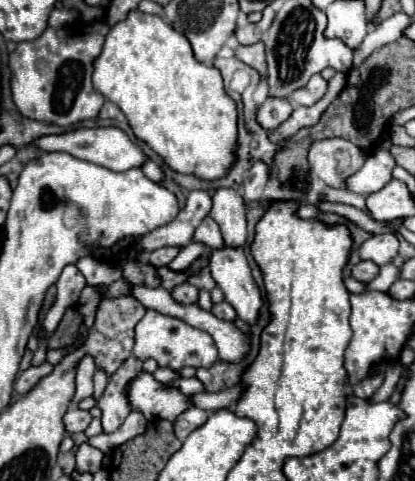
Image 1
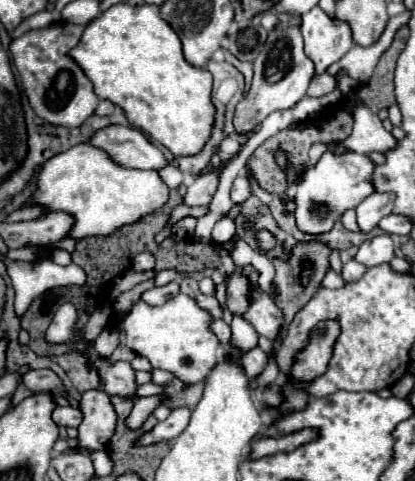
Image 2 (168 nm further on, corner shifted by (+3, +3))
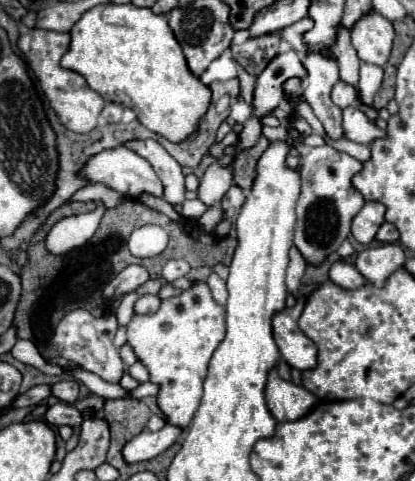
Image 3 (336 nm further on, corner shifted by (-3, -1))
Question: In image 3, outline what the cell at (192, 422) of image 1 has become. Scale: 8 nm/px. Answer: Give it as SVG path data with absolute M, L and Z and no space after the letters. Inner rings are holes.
M165 423L165 427L155 433L143 431L125 445L123 457L127 463L139 463L139 461L153 459L159 453L167 451L179 439L181 433L183 433L183 429L177 425L171 425L171 423Z

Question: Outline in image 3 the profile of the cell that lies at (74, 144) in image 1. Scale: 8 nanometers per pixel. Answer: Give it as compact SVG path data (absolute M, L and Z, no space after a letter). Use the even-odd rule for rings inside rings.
M131 139L125 143L127 149L135 151L137 155L141 155L143 159L147 159L151 163L151 167L155 169L157 177L163 181L165 185L165 193L163 199L171 205L179 205L185 201L185 187L183 187L183 171L181 165L165 151L165 147L161 147L155 139Z

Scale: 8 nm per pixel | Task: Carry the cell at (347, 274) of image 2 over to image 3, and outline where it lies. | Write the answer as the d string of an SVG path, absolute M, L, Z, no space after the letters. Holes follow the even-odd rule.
M337 261L333 263L331 271L329 271L329 277L335 285L343 287L343 289L359 289L363 287L367 281L365 277L355 269L353 263L345 263L345 261Z

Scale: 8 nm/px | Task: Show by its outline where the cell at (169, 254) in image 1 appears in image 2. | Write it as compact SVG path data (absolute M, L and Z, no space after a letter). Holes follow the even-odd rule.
M141 253L133 259L131 269L133 271L149 271L149 269L153 269L153 265L155 265L155 257L151 253Z

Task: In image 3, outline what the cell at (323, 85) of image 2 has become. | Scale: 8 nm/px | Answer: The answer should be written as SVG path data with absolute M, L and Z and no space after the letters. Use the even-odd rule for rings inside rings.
M337 81L333 91L331 91L331 99L337 107L349 107L349 105L355 105L355 89L351 89L351 85L343 83L343 81Z

